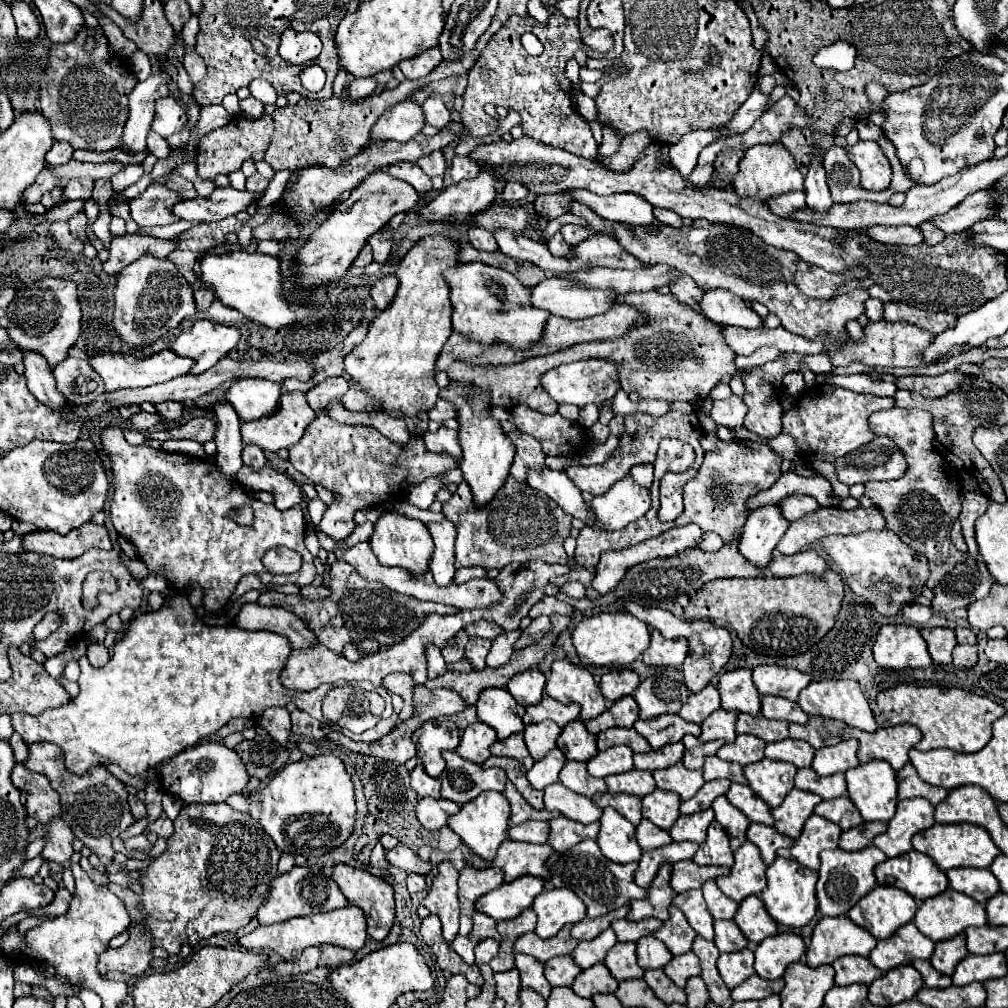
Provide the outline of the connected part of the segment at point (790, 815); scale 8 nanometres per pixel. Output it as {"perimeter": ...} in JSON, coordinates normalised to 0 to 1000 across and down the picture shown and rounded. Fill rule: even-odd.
{"perimeter":[[[785,783],[773,803],[767,803],[769,822],[787,832],[795,828],[799,814],[807,809],[809,799],[814,797],[814,791],[795,783]]]}

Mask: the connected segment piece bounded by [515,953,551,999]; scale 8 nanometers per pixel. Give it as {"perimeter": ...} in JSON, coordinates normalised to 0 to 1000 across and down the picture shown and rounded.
{"perimeter":[[[511,945],[511,959],[517,965],[517,979],[525,979],[539,987],[541,991],[547,985],[547,977],[543,975],[539,967],[539,955],[535,955],[531,949],[521,945]]]}

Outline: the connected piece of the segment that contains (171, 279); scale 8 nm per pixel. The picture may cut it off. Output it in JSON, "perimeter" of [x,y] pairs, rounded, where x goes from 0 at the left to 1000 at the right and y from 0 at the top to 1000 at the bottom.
{"perimeter":[[[142,253],[142,257],[126,263],[116,273],[112,326],[118,336],[130,344],[144,344],[154,340],[156,336],[168,332],[170,326],[178,324],[178,320],[193,309],[191,289],[186,283],[186,277],[168,257]]]}

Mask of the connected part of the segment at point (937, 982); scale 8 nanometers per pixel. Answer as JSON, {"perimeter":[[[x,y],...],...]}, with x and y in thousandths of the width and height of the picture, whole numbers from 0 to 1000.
{"perimeter":[[[908,951],[904,957],[914,965],[914,969],[916,969],[920,979],[939,979],[939,977],[943,977],[943,969],[934,967],[930,961],[926,961],[926,957],[922,953]]]}

